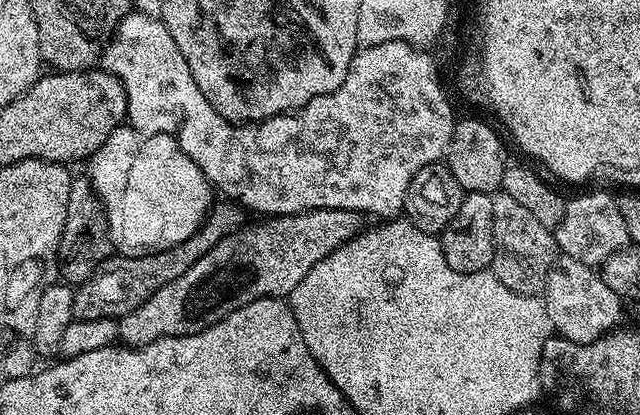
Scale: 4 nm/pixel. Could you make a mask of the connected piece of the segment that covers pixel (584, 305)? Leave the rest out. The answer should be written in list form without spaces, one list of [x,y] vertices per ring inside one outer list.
[[[561,255],[553,262],[545,282],[543,298],[553,331],[562,339],[590,343],[614,330],[622,322],[621,296],[609,288],[607,281],[603,281],[594,268],[588,267],[583,261],[575,261],[569,255]]]

